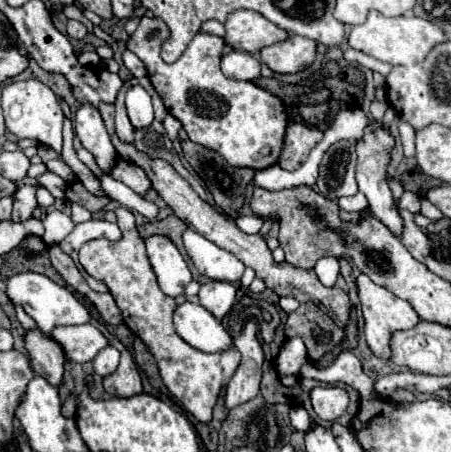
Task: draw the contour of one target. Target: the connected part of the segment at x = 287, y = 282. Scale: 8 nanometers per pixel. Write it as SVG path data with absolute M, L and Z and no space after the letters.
M101 104L101 106L99 106L99 112L101 112L103 122L105 122L105 126L107 126L109 134L111 134L111 140L113 140L117 152L119 152L119 158L121 158L121 160L131 160L131 162L135 162L137 166L141 166L141 168L145 170L145 174L149 176L151 186L159 192L159 196L169 204L169 208L171 208L189 228L197 230L199 234L203 234L207 240L211 240L211 242L217 244L219 248L223 248L223 250L235 254L245 266L249 266L249 268L255 270L257 278L261 278L261 280L267 284L267 288L271 288L271 290L277 292L279 296L293 296L293 298L299 300L299 302L313 302L313 304L317 304L317 306L321 306L321 308L325 308L325 310L333 310L335 322L337 322L339 326L345 326L345 324L347 324L349 312L351 312L351 300L349 300L347 292L343 292L343 290L337 288L337 286L331 286L331 288L323 286L321 280L317 278L317 274L315 274L313 270L295 268L295 266L289 264L289 262L275 262L273 256L271 256L271 250L267 248L267 242L265 242L265 238L263 238L261 234L245 234L245 232L241 232L233 220L229 220L227 216L223 216L221 210L217 210L217 208L213 208L211 204L207 204L205 200L201 200L201 198L197 196L197 192L189 186L189 182L183 180L183 178L171 168L171 164L167 164L165 160L151 160L149 156L143 156L143 152L137 152L135 146L119 142L119 138L115 136L115 130L113 130L113 114L115 114L115 110L113 110L111 104Z

